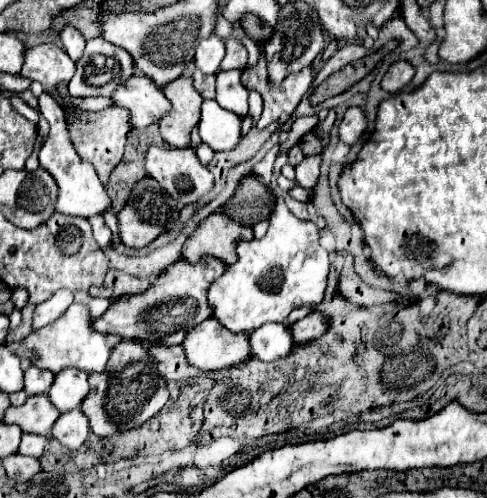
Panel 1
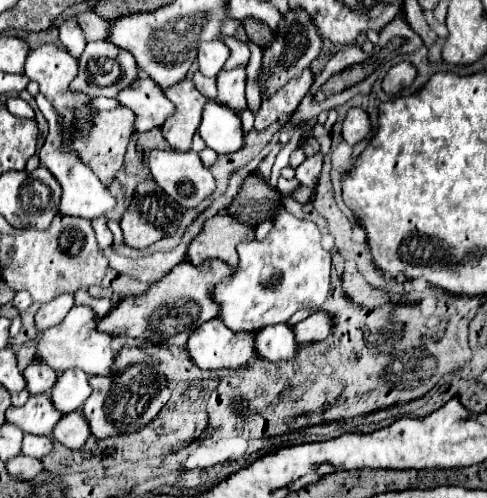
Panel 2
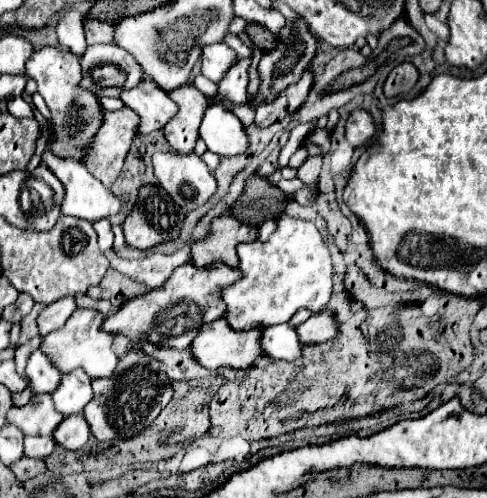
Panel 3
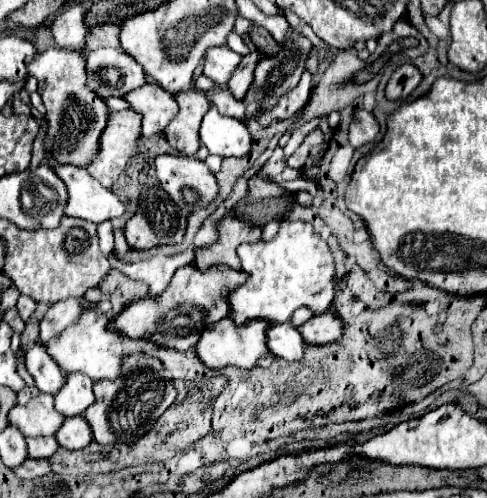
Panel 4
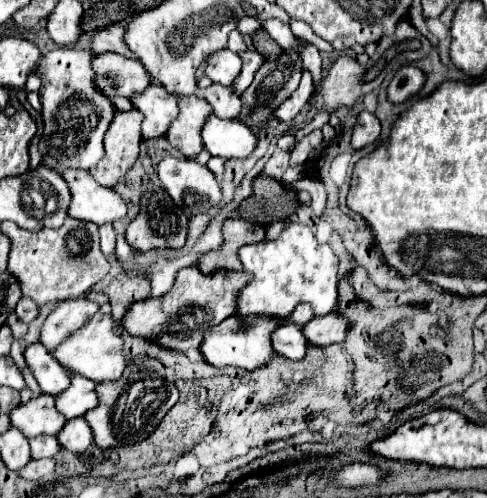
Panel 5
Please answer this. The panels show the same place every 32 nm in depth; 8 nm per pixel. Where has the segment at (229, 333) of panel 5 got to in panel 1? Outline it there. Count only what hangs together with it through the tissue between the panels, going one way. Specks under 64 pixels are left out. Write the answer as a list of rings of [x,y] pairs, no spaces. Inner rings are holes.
[[[204,320],[190,328],[182,342],[186,362],[200,370],[236,366],[248,356],[248,336],[228,332],[218,320]]]

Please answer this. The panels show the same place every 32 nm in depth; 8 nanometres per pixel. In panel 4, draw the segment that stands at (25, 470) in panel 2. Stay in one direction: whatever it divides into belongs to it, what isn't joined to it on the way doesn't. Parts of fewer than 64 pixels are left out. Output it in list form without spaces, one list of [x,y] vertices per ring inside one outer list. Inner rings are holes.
[[[24,460],[20,466],[14,468],[14,474],[22,480],[34,480],[38,476],[44,476],[44,474],[50,474],[50,462],[48,460]]]

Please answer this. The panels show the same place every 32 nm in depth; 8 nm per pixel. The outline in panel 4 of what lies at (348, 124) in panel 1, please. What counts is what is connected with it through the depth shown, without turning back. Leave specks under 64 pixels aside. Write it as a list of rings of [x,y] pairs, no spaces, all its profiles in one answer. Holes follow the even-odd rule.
[[[356,110],[354,118],[348,126],[348,140],[354,148],[364,146],[366,142],[374,140],[378,134],[378,122],[376,118],[366,110]]]

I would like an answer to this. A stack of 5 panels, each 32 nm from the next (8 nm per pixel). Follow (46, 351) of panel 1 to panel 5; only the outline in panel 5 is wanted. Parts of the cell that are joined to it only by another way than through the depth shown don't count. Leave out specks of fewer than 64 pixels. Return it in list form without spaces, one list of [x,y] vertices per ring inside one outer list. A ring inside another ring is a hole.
[[[96,312],[82,328],[78,328],[74,334],[70,334],[62,344],[58,344],[52,350],[52,356],[70,372],[88,376],[94,382],[104,380],[120,380],[124,368],[126,368],[126,356],[122,352],[122,338],[116,332],[116,324],[112,316],[106,316],[102,312]]]

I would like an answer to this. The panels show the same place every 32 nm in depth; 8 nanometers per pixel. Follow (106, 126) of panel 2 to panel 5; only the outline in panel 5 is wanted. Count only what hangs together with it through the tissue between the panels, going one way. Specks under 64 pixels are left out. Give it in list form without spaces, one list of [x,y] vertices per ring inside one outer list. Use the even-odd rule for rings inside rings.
[[[136,110],[114,114],[104,134],[104,158],[88,170],[102,186],[112,188],[118,178],[124,176],[136,162],[140,152],[138,146],[142,140],[140,124],[142,116]]]

